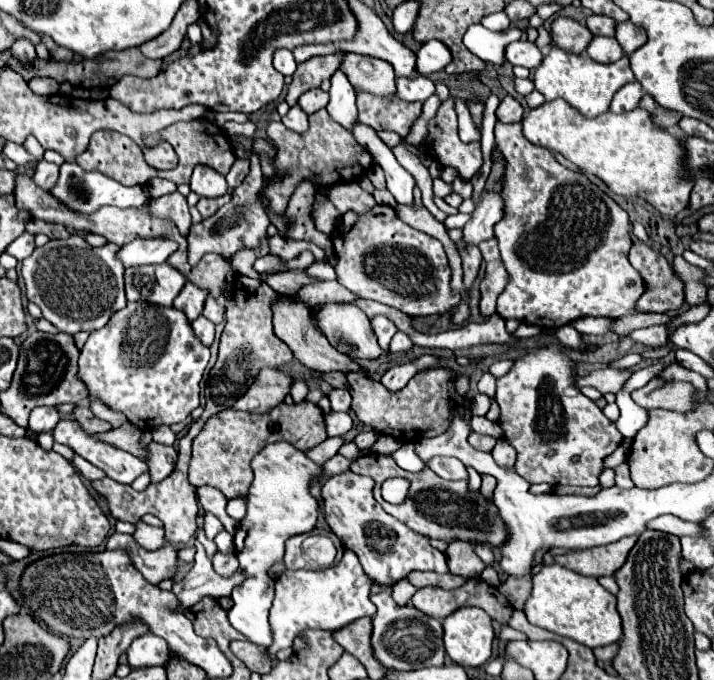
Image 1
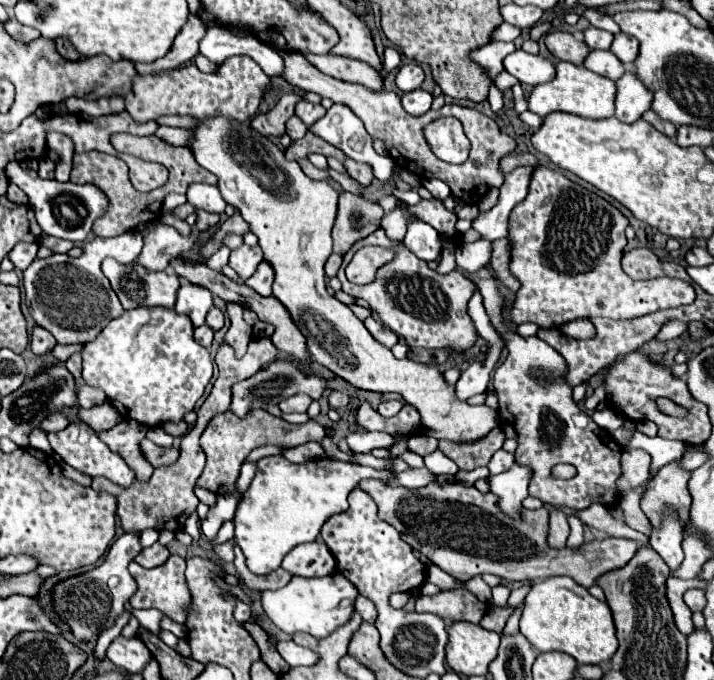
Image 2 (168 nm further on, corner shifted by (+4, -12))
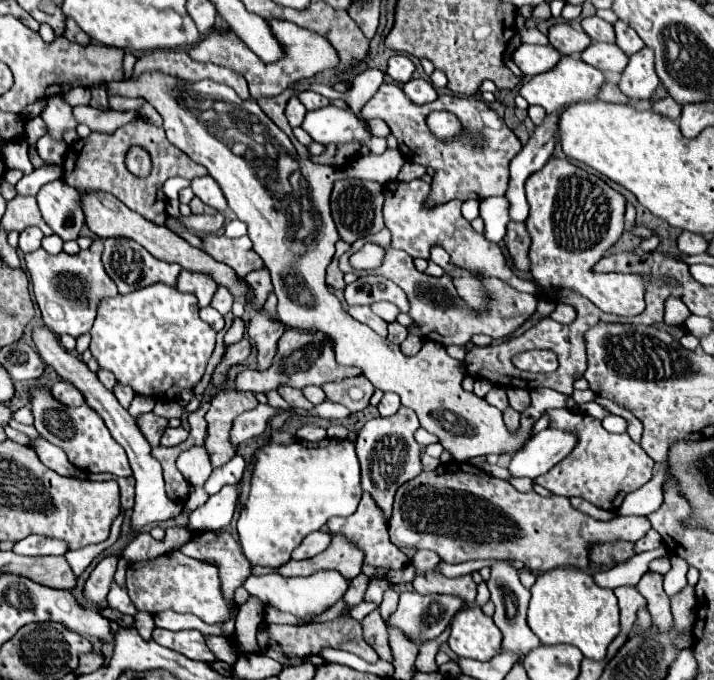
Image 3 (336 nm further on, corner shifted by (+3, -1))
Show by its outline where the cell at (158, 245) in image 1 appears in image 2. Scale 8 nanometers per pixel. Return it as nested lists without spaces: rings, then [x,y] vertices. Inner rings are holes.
[[[160,222],[144,236],[144,248],[138,256],[138,264],[146,270],[164,270],[174,256],[192,250],[198,242],[200,236],[196,232],[182,236],[176,228]]]

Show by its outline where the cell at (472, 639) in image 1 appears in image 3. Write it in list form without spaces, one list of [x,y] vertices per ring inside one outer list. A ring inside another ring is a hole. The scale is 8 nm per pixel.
[[[473,605],[453,617],[449,647],[459,657],[487,661],[501,653],[501,631],[481,607]]]

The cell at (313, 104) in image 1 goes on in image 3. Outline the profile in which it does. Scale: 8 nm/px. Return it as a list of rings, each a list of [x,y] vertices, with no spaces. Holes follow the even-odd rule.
[[[301,91],[299,95],[299,101],[311,111],[311,109],[321,109],[321,107],[327,107],[329,105],[329,99],[323,97],[321,93],[315,93],[315,91]]]

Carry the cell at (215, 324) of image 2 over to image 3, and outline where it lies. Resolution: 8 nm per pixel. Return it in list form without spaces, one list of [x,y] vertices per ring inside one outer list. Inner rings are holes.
[[[219,287],[219,289],[215,291],[215,295],[213,295],[211,307],[217,309],[221,315],[227,315],[227,313],[231,311],[231,305],[233,305],[233,297],[231,297],[231,293],[229,293],[227,289]]]

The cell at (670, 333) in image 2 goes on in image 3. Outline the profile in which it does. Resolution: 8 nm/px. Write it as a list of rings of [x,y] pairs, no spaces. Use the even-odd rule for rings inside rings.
[[[669,297],[665,301],[665,315],[663,315],[665,325],[669,325],[669,327],[681,327],[687,317],[689,317],[689,309],[683,305],[683,301],[679,301],[675,297]]]

